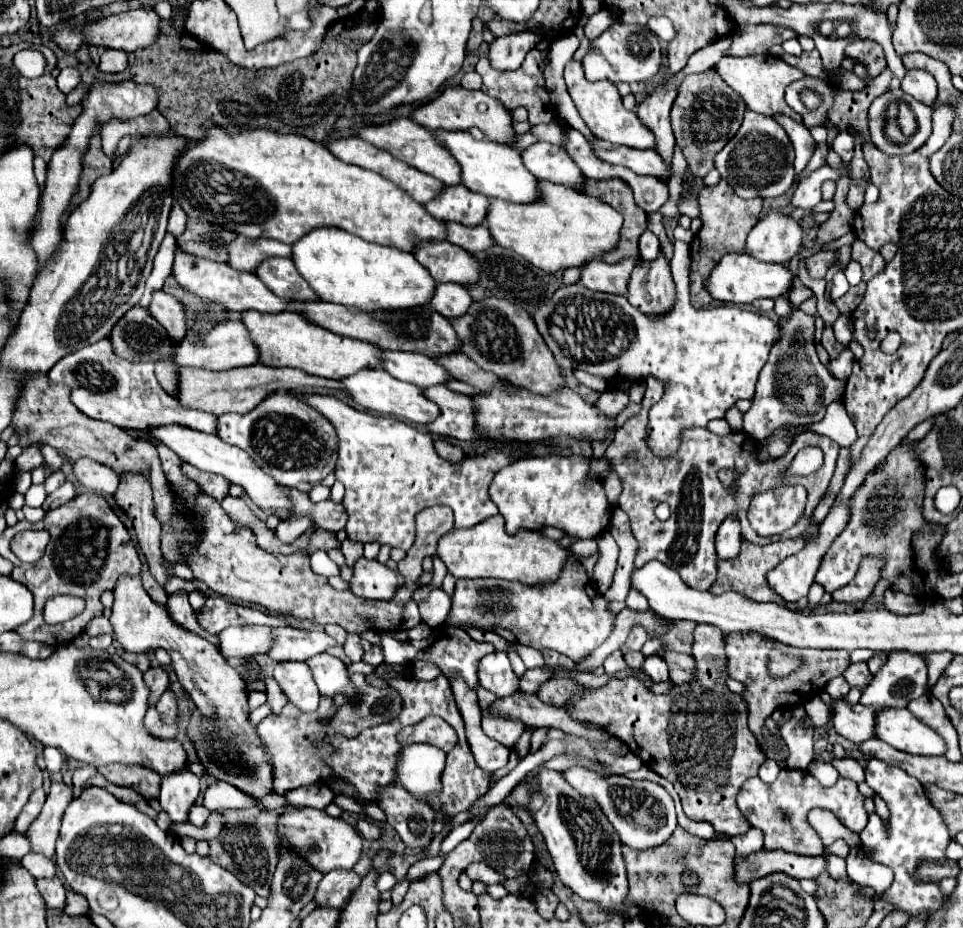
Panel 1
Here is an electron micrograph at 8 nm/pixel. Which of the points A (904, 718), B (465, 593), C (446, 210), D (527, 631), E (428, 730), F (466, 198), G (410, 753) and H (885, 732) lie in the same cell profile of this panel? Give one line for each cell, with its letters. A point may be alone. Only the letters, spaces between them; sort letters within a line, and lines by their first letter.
A H
B D
C F
E
G

